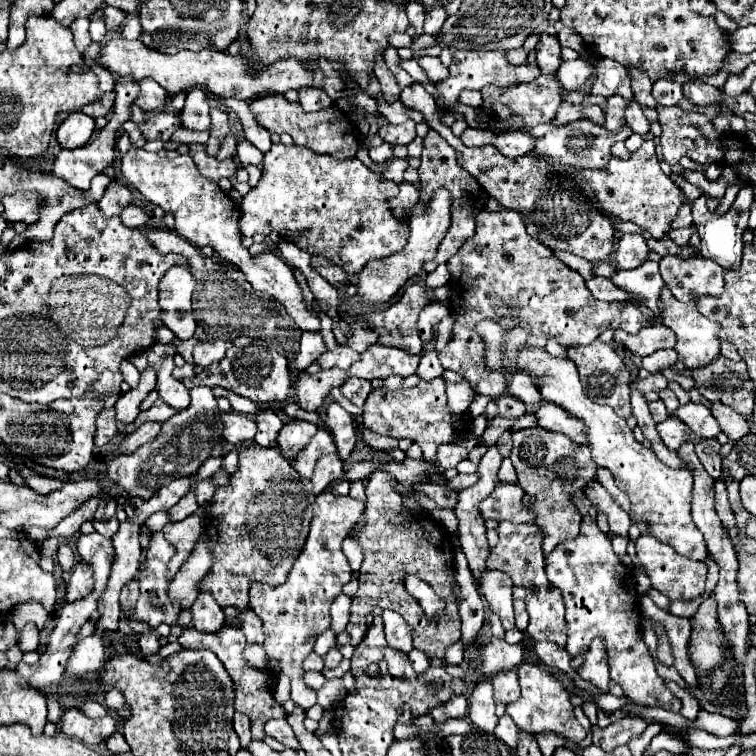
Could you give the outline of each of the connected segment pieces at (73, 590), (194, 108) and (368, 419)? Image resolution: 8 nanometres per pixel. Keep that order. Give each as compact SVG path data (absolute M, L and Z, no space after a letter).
M80 560L70 576L70 582L66 586L66 602L76 602L92 592L92 566L88 566L84 560Z
M192 88L186 96L186 104L180 112L182 126L188 130L208 130L210 128L210 100L202 88Z
M434 378L432 382L420 380L414 388L406 388L398 392L388 392L386 388L374 390L364 404L364 426L380 436L410 438L426 454L424 460L436 466L438 446L456 442L464 434L464 430L468 434L472 426L472 416L470 412L466 412L466 424L464 424L462 414L460 416L452 414L446 404L446 382L444 378Z

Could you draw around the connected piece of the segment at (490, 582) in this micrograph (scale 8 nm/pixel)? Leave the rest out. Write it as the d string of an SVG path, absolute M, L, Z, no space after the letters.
M486 570L480 578L480 594L488 600L488 606L494 614L500 616L504 630L514 628L514 610L512 610L512 580L508 574L498 570Z

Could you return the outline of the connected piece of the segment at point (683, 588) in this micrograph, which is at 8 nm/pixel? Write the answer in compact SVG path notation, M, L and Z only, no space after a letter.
M642 534L636 540L636 550L638 550L640 564L644 566L646 574L652 580L652 588L658 588L658 592L662 592L670 600L692 600L704 594L704 582L706 582L706 572L708 572L704 562L686 560L684 556L678 556L668 544L658 542L652 534Z

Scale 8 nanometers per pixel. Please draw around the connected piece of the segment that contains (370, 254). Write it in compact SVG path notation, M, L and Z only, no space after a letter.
M272 146L264 154L264 172L256 188L252 188L240 202L240 232L244 236L278 232L282 240L294 242L308 254L324 254L336 266L340 266L350 276L358 274L368 260L384 258L388 254L400 252L408 240L408 224L396 220L388 208L388 200L396 196L398 186L390 180L382 182L380 174L368 170L358 158L336 160L328 154L316 154L304 146Z

